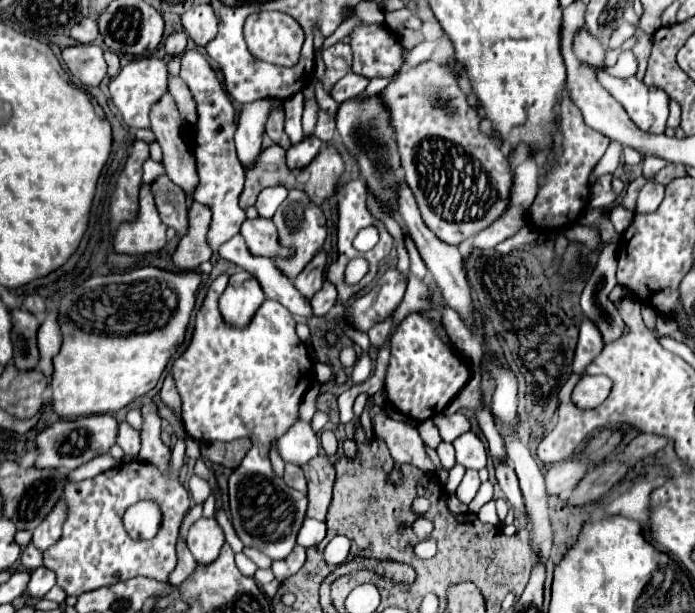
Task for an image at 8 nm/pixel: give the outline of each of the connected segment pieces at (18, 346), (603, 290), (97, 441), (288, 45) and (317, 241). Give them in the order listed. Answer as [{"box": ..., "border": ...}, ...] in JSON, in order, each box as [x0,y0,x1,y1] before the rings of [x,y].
[{"box":[11,309,39,369],"border":[[[11,309],[11,341],[13,341],[13,363],[17,369],[35,369],[39,361],[39,351],[35,345],[35,333],[39,321],[33,313],[23,309]]]},{"box":[581,243,623,343],"border":[[[603,243],[597,263],[585,283],[581,293],[583,315],[599,329],[603,343],[613,343],[623,333],[623,321],[617,313],[617,307],[609,301],[611,289],[617,285],[617,243]]]},{"box":[35,415,119,471],"border":[[[111,415],[81,417],[81,419],[75,419],[75,421],[57,421],[37,435],[37,447],[39,447],[41,455],[37,457],[35,467],[73,471],[79,465],[91,461],[93,457],[109,453],[109,449],[117,441],[117,427],[119,425],[117,425],[115,417],[111,417]]]},{"box":[243,11,303,67],"border":[[[281,11],[251,13],[245,21],[243,33],[245,33],[245,43],[251,55],[255,55],[257,59],[263,59],[273,65],[283,65],[283,67],[293,67],[299,61],[299,51],[303,45],[303,31],[291,15],[281,13]]]},{"box":[271,191,327,279],"border":[[[289,191],[287,199],[279,205],[277,213],[273,215],[273,223],[277,227],[277,233],[279,233],[279,245],[281,247],[287,247],[287,249],[293,249],[293,255],[291,257],[275,257],[271,259],[275,263],[275,267],[289,279],[297,277],[305,265],[313,259],[315,253],[319,253],[325,237],[327,237],[327,227],[325,227],[325,215],[323,211],[313,205],[309,201],[309,197],[305,193],[299,193],[299,191]]]}]

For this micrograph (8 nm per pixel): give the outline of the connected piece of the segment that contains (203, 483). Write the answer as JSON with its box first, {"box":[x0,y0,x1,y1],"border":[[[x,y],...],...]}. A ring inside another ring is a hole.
{"box":[189,475,211,503],"border":[[[193,475],[193,477],[189,479],[189,491],[191,491],[195,503],[203,503],[203,501],[209,497],[211,487],[209,487],[209,481],[207,481],[207,479],[203,479],[203,477],[199,477],[199,475]]]}

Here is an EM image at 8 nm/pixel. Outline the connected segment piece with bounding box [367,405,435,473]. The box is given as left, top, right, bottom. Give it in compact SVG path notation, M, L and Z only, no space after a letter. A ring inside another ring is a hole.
M371 405L367 407L369 417L371 417L371 425L373 425L373 433L377 439L385 441L385 445L389 447L395 465L403 465L403 463L413 463L419 469L431 473L435 467L429 461L429 457L425 455L423 449L423 441L415 429L415 425L403 423L403 421L395 421L391 419L381 407Z

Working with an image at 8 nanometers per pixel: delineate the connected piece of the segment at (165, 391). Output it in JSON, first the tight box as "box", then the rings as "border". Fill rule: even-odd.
{"box":[159,375,179,415],"border":[[[167,375],[165,377],[159,395],[161,395],[163,403],[169,405],[179,415],[179,395],[177,395],[177,387],[175,387],[175,381],[173,381],[173,375]]]}

